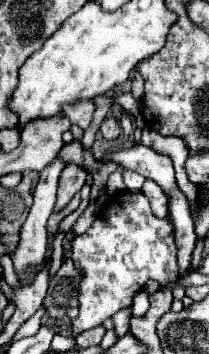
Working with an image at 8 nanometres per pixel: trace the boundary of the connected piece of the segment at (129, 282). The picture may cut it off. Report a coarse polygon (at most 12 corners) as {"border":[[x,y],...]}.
{"border":[[124,192],[72,242],[74,336],[180,276],[174,230]]}

